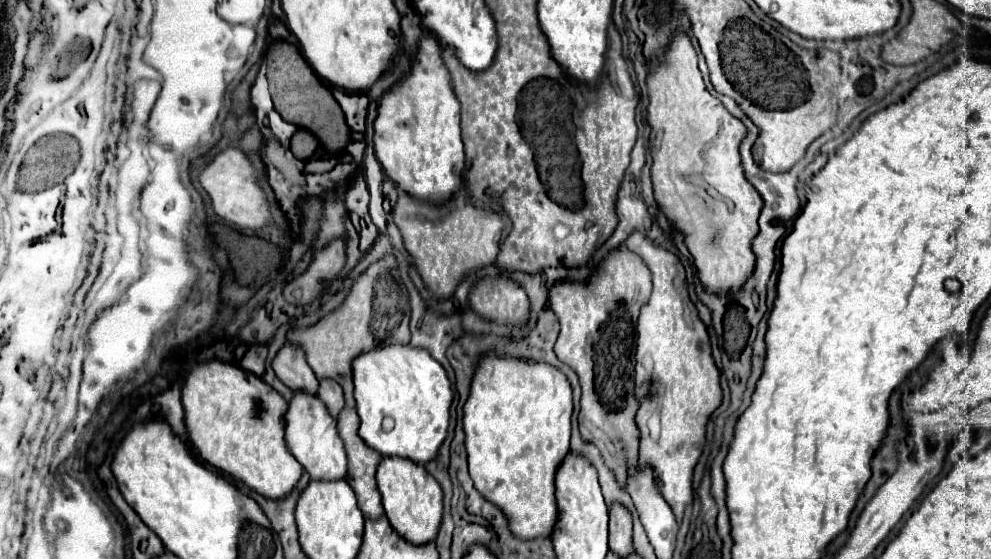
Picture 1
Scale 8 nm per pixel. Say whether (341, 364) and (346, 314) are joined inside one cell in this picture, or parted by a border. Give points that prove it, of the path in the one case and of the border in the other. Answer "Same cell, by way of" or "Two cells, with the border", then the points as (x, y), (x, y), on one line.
Same cell, by way of (347, 339)

